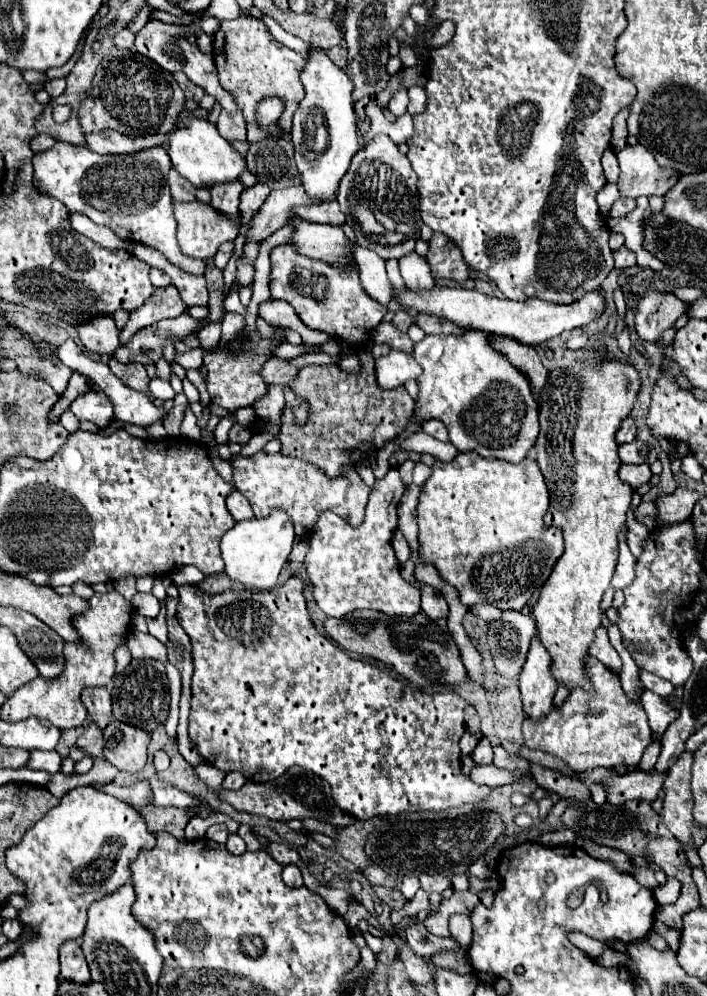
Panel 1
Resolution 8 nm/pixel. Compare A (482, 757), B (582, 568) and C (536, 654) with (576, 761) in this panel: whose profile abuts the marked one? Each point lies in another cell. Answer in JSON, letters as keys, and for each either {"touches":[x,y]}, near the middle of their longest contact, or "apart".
{"A":"apart","B":{"touches":[584,669]},"C":{"touches":[540,717]}}

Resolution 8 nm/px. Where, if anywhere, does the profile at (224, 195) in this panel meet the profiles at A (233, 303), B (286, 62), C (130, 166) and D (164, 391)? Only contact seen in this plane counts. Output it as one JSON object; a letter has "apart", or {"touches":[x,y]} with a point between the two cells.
{"A":"apart","B":"apart","C":"apart","D":"apart"}

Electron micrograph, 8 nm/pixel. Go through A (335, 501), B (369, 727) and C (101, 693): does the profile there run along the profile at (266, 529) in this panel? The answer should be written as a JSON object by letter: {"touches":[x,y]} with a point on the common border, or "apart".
{"A":{"touches":[285,511]},"B":{"touches":[258,588]},"C":"apart"}

